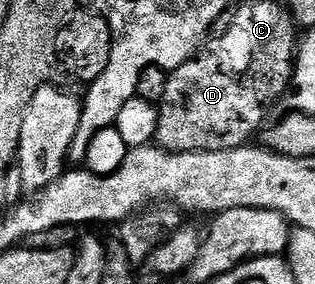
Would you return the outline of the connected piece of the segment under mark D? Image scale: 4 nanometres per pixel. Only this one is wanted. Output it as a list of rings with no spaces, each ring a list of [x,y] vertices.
[[[196,54],[170,71],[165,96],[159,106],[155,142],[171,154],[232,150],[248,145],[254,139],[251,137],[260,133],[271,109],[268,102],[247,102],[239,78],[231,78],[231,70],[227,70],[227,58],[207,58],[207,54]]]

